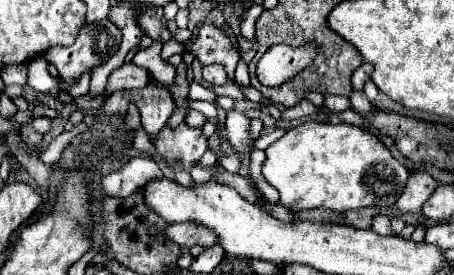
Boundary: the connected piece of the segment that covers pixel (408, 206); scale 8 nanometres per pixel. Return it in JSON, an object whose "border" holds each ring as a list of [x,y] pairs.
{"border":[[[413,172],[405,184],[403,194],[399,196],[395,208],[405,214],[405,212],[421,212],[421,206],[425,204],[425,200],[433,194],[433,190],[437,188],[437,182],[433,176],[425,174],[425,172]]]}

